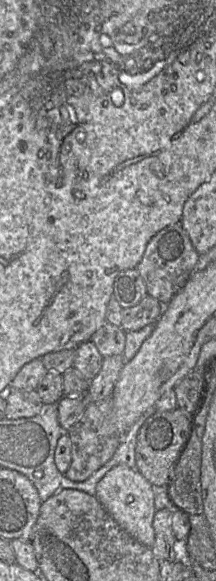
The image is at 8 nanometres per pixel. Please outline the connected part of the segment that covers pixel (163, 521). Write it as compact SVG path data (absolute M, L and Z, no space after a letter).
M174 507L158 510L153 520L155 543L152 550L160 562L178 561L178 555L174 550L177 539L171 526L173 510L175 510Z

